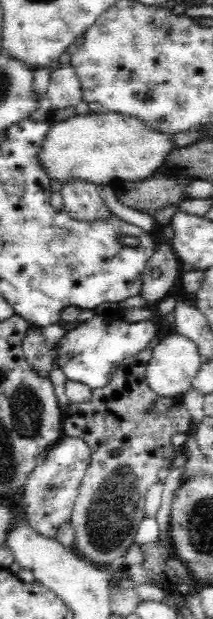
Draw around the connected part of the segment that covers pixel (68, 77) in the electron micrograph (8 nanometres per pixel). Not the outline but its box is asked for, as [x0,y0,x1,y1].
[47,65,81,110]

